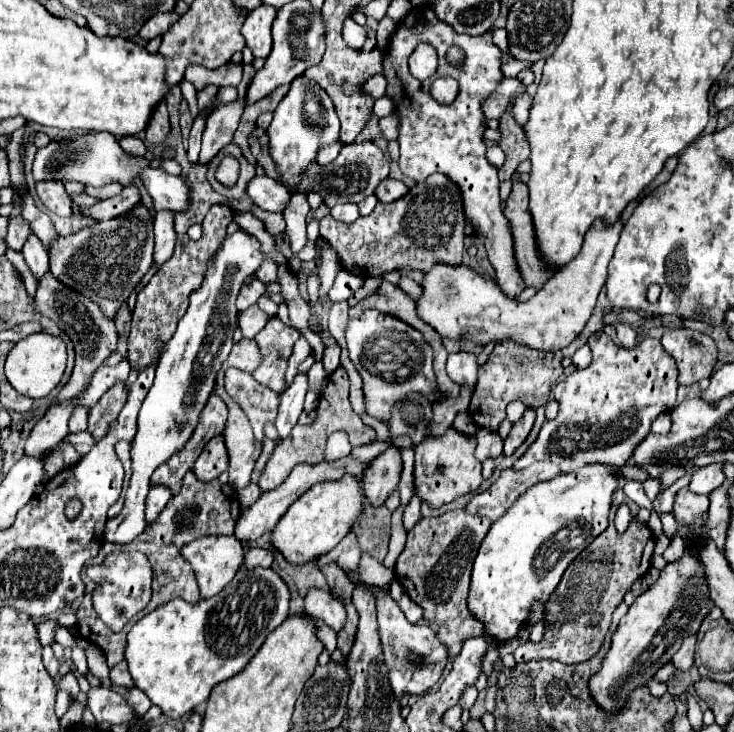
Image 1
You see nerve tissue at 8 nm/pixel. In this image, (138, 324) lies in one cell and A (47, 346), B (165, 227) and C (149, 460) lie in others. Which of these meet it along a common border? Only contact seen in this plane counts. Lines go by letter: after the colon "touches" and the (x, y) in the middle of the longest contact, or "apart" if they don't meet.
A: apart
B: touches (171, 254)
C: touches (196, 289)

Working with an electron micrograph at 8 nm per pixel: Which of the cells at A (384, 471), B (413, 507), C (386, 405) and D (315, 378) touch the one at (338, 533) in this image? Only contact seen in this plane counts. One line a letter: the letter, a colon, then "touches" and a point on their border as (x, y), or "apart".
A: touches (363, 489)
B: apart
C: apart
D: apart

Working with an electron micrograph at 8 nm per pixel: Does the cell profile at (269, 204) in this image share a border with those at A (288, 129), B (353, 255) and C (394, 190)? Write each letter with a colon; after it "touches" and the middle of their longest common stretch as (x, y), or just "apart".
A: touches (283, 185)
B: apart
C: apart

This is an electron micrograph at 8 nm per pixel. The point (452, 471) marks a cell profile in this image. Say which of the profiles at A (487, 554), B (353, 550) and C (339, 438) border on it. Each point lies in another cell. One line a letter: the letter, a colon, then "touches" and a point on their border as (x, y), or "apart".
A: apart
B: apart
C: apart

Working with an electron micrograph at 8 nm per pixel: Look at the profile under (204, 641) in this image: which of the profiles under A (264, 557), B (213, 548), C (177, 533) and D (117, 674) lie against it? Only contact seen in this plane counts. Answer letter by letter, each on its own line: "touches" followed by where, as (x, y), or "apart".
A: touches (256, 567)
B: touches (225, 586)
C: touches (172, 599)
D: touches (129, 672)

